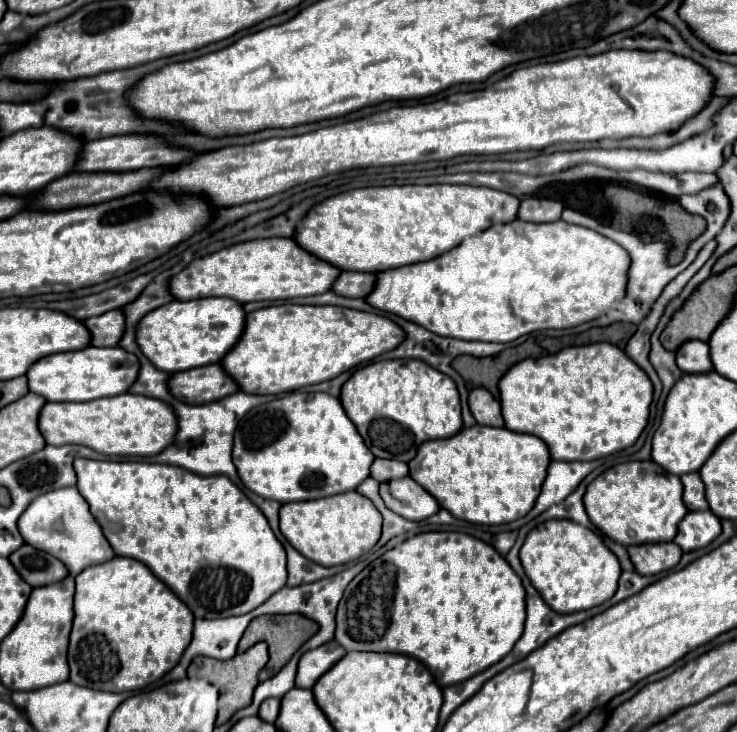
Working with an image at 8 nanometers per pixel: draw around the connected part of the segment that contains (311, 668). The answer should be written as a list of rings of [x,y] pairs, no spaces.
[[[328,641],[326,645],[306,651],[300,657],[298,663],[298,673],[296,673],[296,687],[302,689],[312,689],[314,683],[334,665],[338,663],[342,657],[346,655],[346,651],[342,649],[342,645],[338,645],[338,641]]]

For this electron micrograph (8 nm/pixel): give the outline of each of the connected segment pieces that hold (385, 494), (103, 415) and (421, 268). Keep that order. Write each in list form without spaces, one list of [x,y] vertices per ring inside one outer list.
[[[408,475],[380,483],[380,497],[390,511],[410,521],[422,521],[438,511],[434,497]]]
[[[122,393],[86,403],[46,403],[38,415],[38,429],[48,445],[86,445],[104,455],[148,457],[160,453],[176,433],[174,413],[164,401]]]
[[[514,219],[510,223],[496,223],[464,239],[450,253],[442,253],[436,259],[376,273],[378,281],[366,297],[366,303],[370,301],[376,309],[400,315],[442,337],[506,343],[532,331],[568,329],[600,317],[622,297],[628,265],[628,253],[596,231],[566,221],[526,223]]]

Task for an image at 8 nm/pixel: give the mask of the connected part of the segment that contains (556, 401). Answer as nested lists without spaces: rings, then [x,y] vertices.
[[[612,343],[566,347],[540,359],[528,357],[510,367],[500,379],[498,389],[504,427],[540,437],[548,445],[550,457],[556,461],[592,461],[634,445],[648,423],[648,407],[654,393],[646,373],[642,373],[642,369],[638,369],[638,365]]]

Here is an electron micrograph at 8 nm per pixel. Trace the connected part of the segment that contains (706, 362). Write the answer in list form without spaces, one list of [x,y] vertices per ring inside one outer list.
[[[686,341],[676,351],[676,365],[684,373],[706,373],[712,369],[712,361],[708,355],[708,343],[704,341]]]

